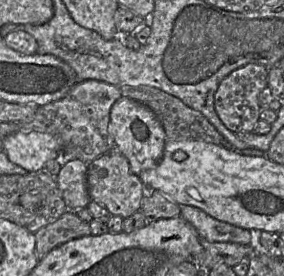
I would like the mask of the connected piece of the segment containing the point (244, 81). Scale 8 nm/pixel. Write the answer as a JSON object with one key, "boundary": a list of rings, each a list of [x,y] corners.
{"boundary":[[[247,64],[239,67],[221,81],[214,95],[214,107],[218,117],[227,129],[233,133],[254,131],[261,111],[258,97],[267,86],[268,69],[258,64]]]}

